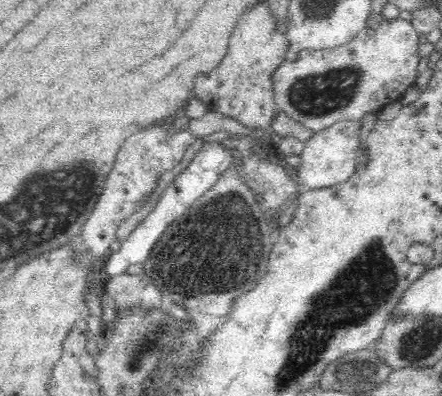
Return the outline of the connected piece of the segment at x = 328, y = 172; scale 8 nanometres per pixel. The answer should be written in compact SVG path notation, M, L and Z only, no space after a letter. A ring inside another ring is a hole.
M359 120L339 121L304 141L304 149L300 154L301 162L296 166L296 182L305 189L323 189L347 182L357 169L355 158L359 150L357 146L361 142L361 126Z

